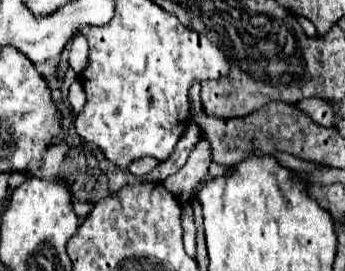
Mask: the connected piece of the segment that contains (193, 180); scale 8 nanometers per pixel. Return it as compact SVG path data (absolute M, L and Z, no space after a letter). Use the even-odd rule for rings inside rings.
M199 132L199 140L195 142L195 146L193 146L193 150L191 150L185 166L177 174L169 176L163 182L163 186L171 194L175 194L175 198L181 204L185 204L187 198L191 198L191 194L195 192L197 184L205 178L209 164L211 164L211 158L209 158L209 142L205 142L205 138L201 138L201 132Z

